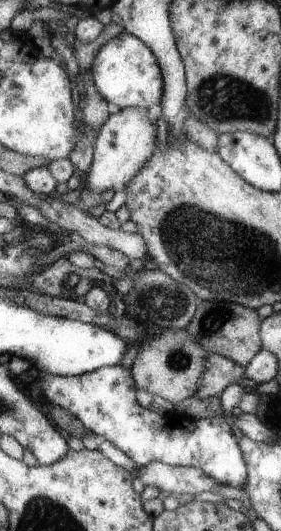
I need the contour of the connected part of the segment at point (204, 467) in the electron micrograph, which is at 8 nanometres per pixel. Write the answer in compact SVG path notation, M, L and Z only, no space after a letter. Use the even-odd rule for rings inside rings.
M121 364L95 369L79 376L47 374L38 381L40 395L52 405L64 407L98 437L113 443L136 466L162 462L171 466L192 466L214 477L220 485L244 488L248 466L244 451L232 433L226 417L197 420L174 412L169 416L144 409L136 401L136 385L130 369Z

